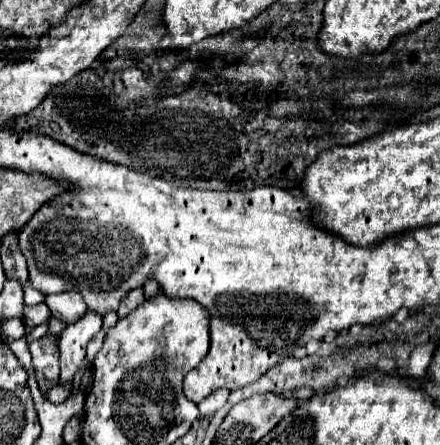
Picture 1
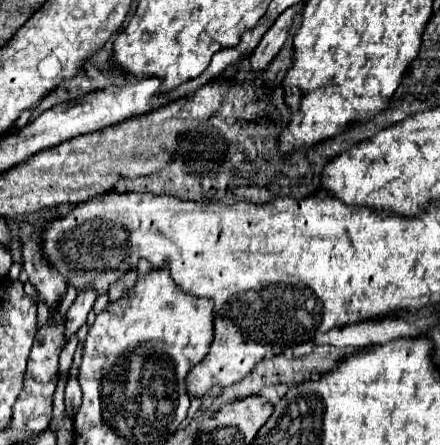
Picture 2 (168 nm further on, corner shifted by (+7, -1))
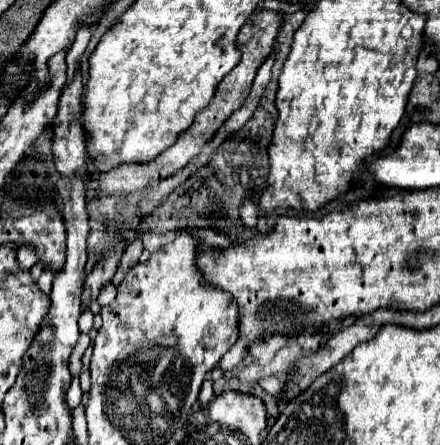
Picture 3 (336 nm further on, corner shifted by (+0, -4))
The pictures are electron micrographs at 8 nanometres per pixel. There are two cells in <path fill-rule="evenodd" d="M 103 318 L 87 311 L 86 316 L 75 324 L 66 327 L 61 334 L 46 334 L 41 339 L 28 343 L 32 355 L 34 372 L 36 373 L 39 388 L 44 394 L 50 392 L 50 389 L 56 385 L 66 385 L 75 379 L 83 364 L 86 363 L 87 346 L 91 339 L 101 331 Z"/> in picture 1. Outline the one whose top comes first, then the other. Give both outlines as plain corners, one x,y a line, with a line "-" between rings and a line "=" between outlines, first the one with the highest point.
87,311
86,316
75,324
66,327
58,339
60,350
59,384
66,385
75,379
83,364
86,363
87,346
91,339
101,331
103,318
=
46,334
41,339
28,343
32,355
34,372
39,388
44,394
59,384
60,350
58,339
60,334

